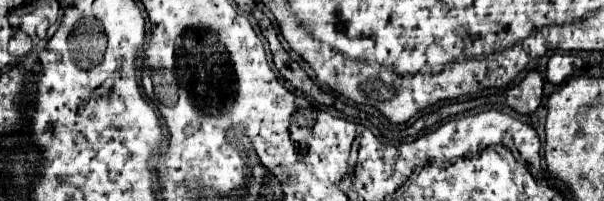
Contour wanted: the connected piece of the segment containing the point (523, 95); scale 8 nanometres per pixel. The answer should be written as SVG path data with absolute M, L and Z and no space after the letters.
M530 71L522 83L510 87L506 93L504 93L504 105L508 105L510 109L518 111L518 113L524 113L524 115L530 115L538 109L540 105L540 99L542 99L542 87L544 87L544 81L540 77L538 71Z

